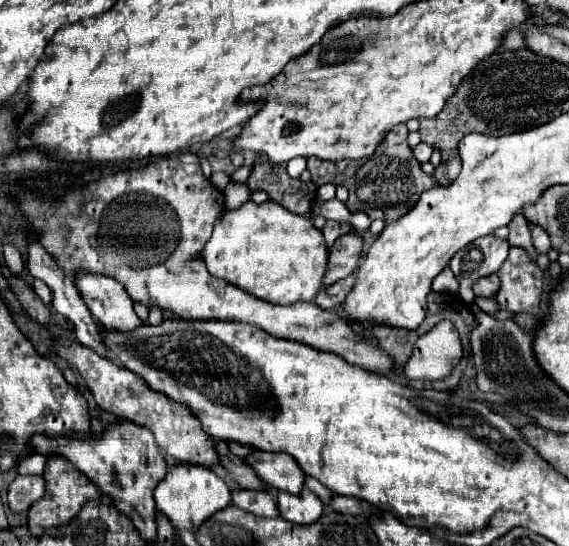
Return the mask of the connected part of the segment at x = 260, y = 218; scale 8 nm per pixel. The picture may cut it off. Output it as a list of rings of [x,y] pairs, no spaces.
[[[249,200],[237,210],[223,212],[201,256],[215,278],[227,280],[261,300],[293,304],[311,302],[323,288],[329,248],[323,232],[309,218],[293,214],[273,200],[263,204]]]

